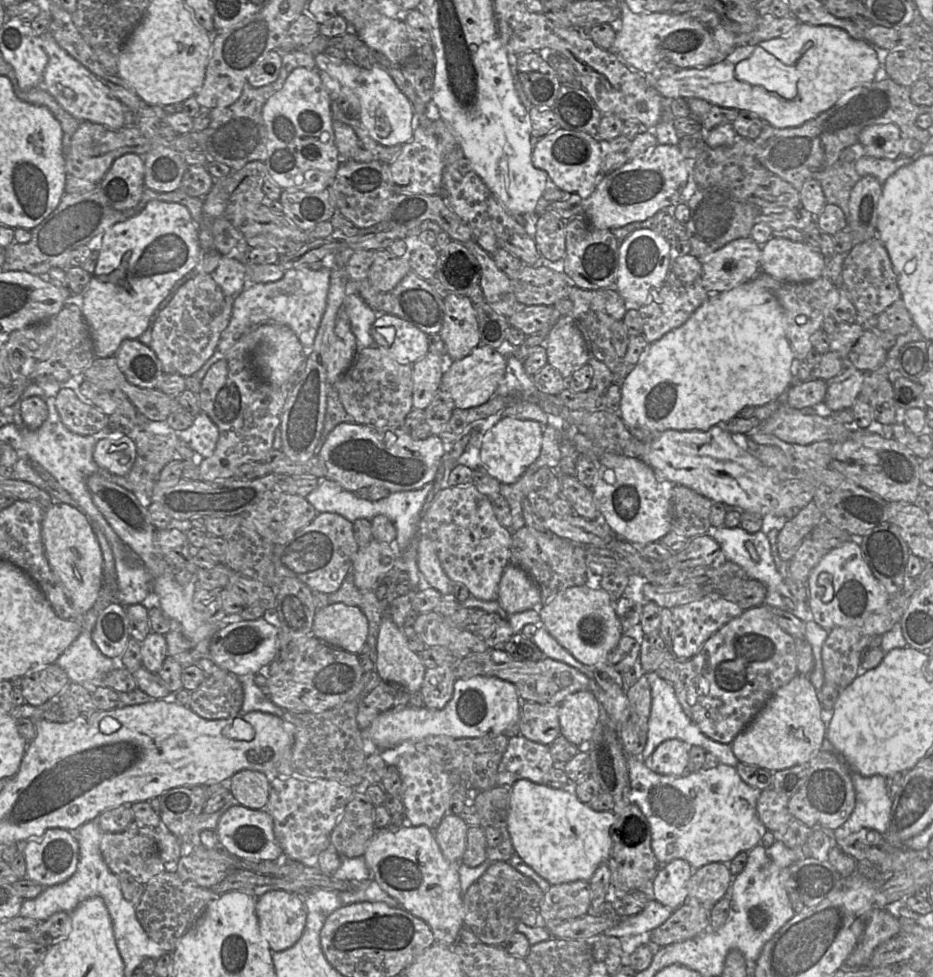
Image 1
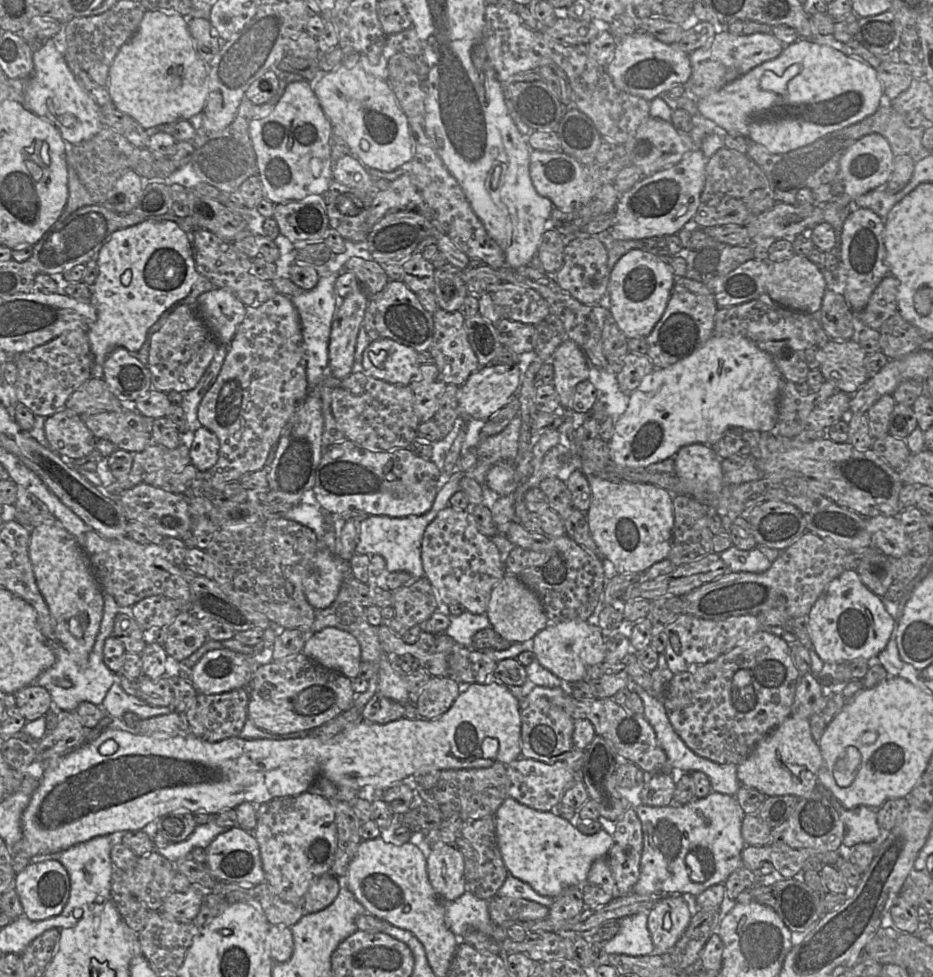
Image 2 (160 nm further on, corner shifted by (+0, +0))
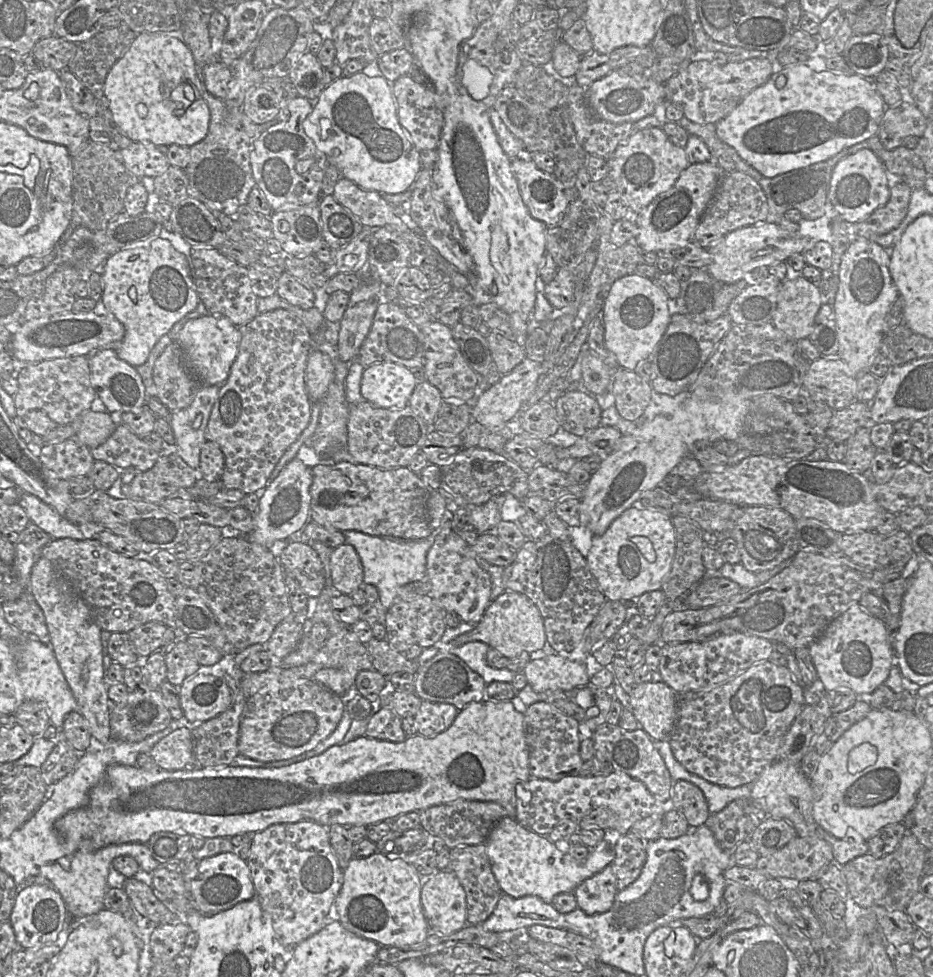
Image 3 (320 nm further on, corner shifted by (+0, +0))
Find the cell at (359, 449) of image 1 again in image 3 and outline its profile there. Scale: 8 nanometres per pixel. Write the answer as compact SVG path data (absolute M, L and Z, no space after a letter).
M323 461L312 469L313 481L310 488L310 520L329 530L358 531L371 536L388 539L419 540L432 532L428 500L431 492L425 487L420 475L407 467L382 469L358 464L354 461Z

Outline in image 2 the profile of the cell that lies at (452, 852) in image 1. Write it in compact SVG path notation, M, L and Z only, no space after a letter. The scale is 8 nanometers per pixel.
M439 842L427 855L427 873L437 895L449 903L466 891L463 854L454 845Z

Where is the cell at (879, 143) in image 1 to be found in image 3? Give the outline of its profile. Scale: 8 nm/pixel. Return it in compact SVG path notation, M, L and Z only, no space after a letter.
M868 148L843 158L837 163L831 175L828 190L830 207L844 221L851 224L866 220L889 200L891 189L888 185L887 172L880 158Z

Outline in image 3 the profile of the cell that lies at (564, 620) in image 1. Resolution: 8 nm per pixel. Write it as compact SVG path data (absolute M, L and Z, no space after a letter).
M556 652L539 659L531 659L523 673L536 692L561 690L570 692L587 688L591 677L585 663L571 660Z

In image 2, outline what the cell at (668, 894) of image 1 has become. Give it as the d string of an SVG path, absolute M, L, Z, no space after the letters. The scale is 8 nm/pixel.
M679 894L664 896L650 910L648 929L654 953L667 954L689 926L695 908L689 899Z

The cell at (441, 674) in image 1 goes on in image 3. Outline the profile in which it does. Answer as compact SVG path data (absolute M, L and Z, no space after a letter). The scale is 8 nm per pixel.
M421 701L415 715L417 734L428 738L437 736L452 725L458 712L452 704Z

